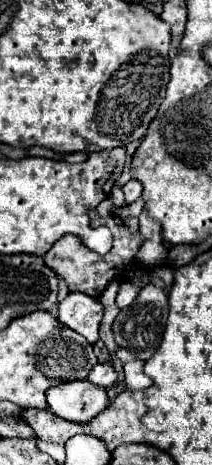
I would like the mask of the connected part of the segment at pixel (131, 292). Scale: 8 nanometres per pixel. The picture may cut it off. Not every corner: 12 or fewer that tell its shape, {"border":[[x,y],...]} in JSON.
{"border":[[124,282],[116,298],[118,308],[130,306],[140,288]]}

